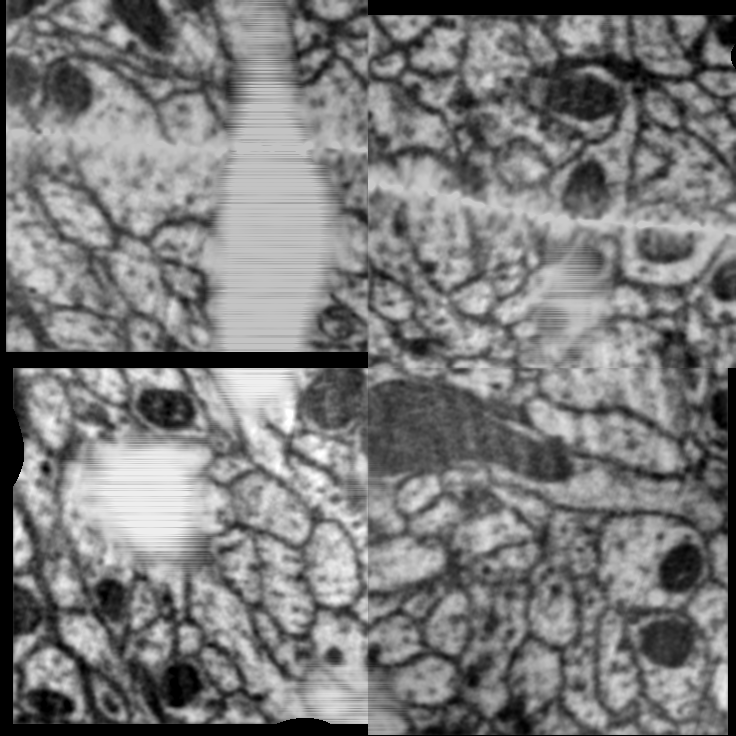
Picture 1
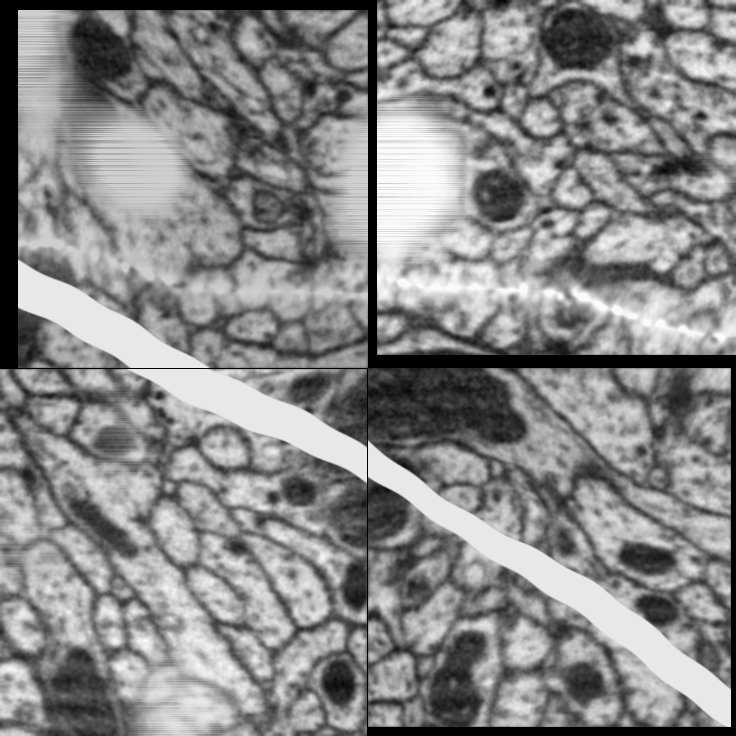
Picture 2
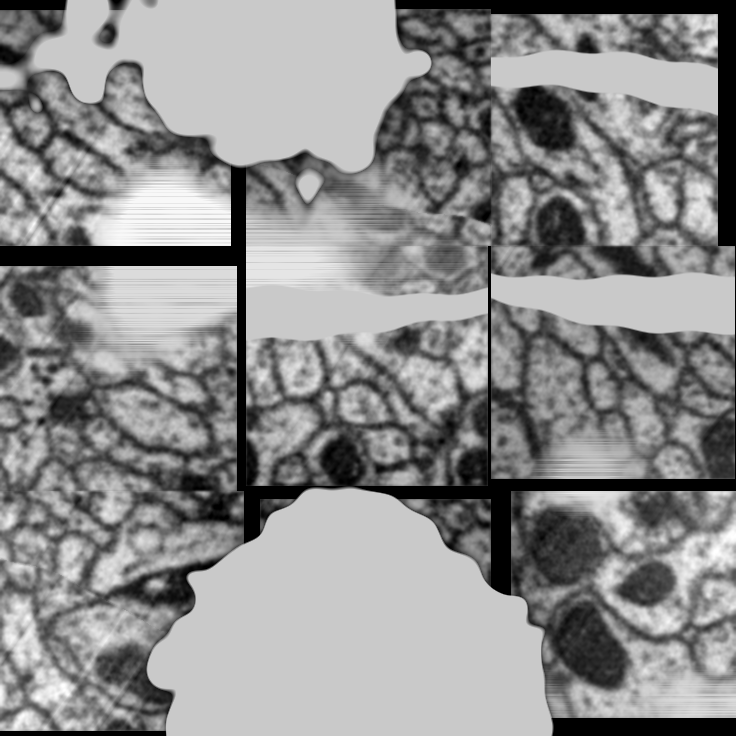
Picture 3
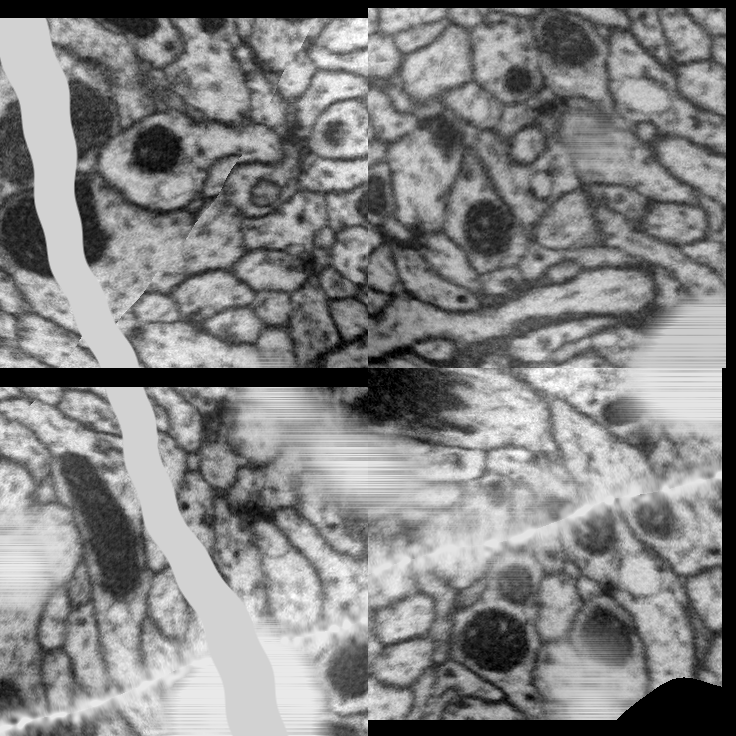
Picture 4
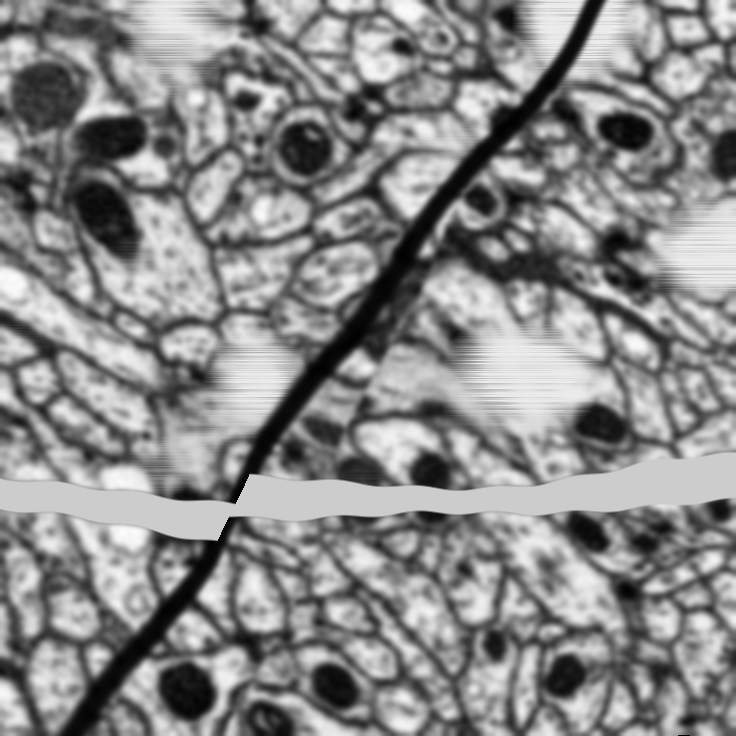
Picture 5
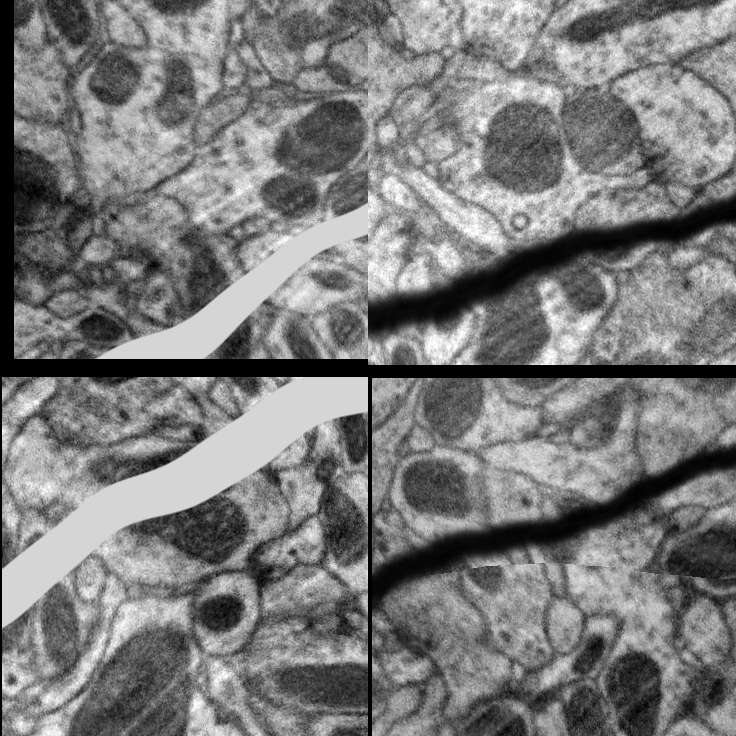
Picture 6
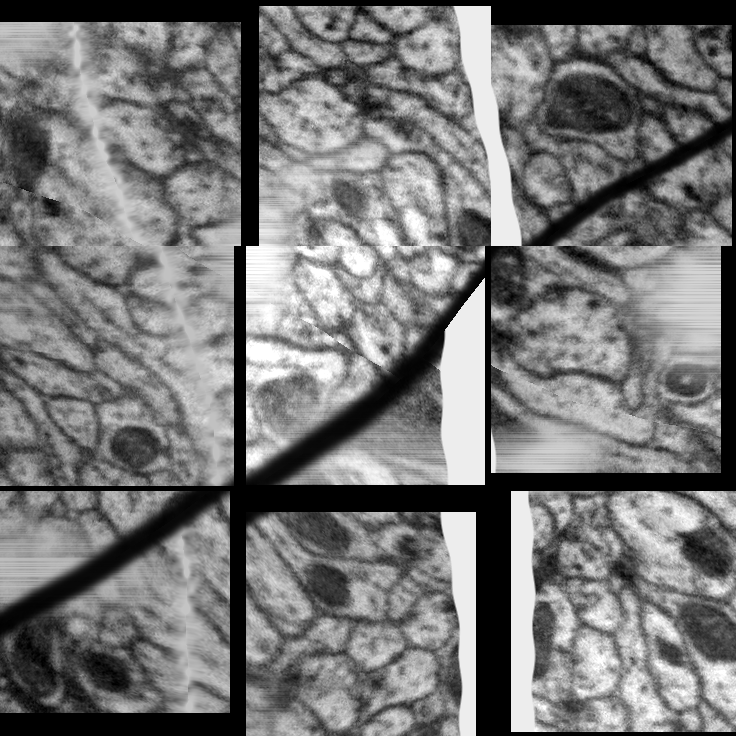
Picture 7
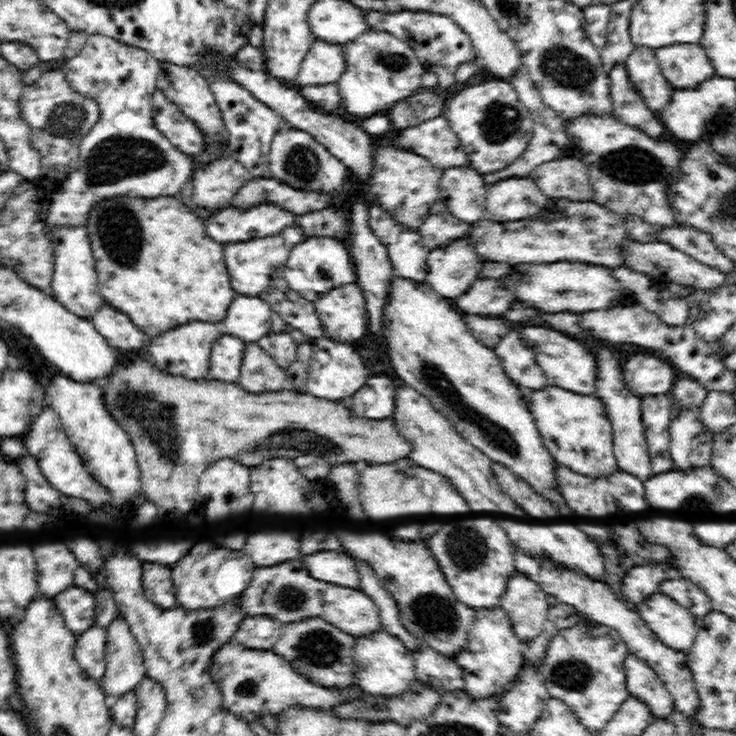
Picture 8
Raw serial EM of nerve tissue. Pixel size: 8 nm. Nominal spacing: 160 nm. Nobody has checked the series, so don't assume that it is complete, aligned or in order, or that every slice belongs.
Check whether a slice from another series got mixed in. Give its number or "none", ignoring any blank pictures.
6

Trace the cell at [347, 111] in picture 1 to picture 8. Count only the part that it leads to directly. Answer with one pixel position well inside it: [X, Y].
[295, 158]

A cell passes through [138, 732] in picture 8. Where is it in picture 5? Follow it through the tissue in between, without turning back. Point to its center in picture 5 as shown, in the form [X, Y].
[133, 734]

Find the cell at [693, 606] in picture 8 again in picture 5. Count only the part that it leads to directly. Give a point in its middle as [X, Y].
[697, 597]

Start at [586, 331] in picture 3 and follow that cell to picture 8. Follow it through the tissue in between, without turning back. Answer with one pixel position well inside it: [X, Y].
[56, 566]

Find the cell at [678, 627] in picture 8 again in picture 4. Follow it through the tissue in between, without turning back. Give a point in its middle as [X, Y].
[710, 595]

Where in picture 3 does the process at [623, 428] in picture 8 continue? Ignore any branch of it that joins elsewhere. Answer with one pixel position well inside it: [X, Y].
[406, 203]

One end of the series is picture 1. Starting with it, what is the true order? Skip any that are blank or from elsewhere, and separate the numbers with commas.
1, 7, 2, 4, 3, 5, 8

